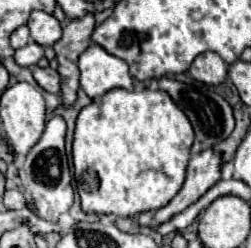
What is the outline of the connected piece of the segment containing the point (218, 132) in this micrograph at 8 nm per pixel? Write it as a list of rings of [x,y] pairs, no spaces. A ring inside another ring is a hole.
[[[162,77],[158,81],[158,87],[162,91],[166,91],[172,101],[186,113],[186,117],[190,119],[192,127],[194,127],[194,133],[196,133],[196,141],[192,145],[192,153],[200,153],[204,149],[210,149],[214,147],[216,143],[224,141],[230,137],[232,129],[234,129],[234,115],[232,115],[232,107],[228,105],[228,101],[224,97],[220,97],[218,93],[212,91],[212,87],[204,85],[204,83],[192,83],[192,85],[186,85],[186,83],[180,83],[180,81],[174,81],[174,79],[166,79]]]

